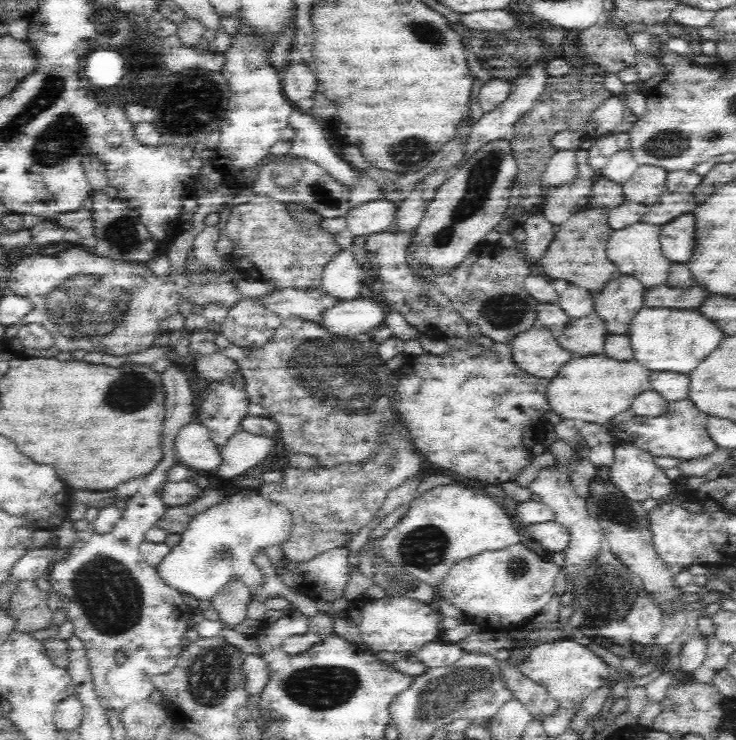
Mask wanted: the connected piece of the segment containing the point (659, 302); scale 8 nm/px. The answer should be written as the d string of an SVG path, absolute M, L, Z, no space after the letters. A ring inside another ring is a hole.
M664 284L646 289L642 294L642 302L648 308L698 308L704 296L706 292L696 286L686 290Z

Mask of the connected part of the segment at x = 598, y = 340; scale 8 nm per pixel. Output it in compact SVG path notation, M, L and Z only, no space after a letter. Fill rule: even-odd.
M590 314L586 318L566 324L556 340L562 349L574 356L588 356L602 354L607 335L604 321L596 314Z

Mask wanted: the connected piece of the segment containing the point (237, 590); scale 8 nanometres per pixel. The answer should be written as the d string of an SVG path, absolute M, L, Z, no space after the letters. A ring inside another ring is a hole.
M232 578L214 595L208 603L212 604L225 626L233 628L246 619L246 606L252 598L252 592L243 578Z

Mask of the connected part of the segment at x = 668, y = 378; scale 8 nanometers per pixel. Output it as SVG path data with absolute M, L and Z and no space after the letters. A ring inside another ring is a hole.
M649 371L648 382L650 389L668 403L689 398L688 375L678 372Z

